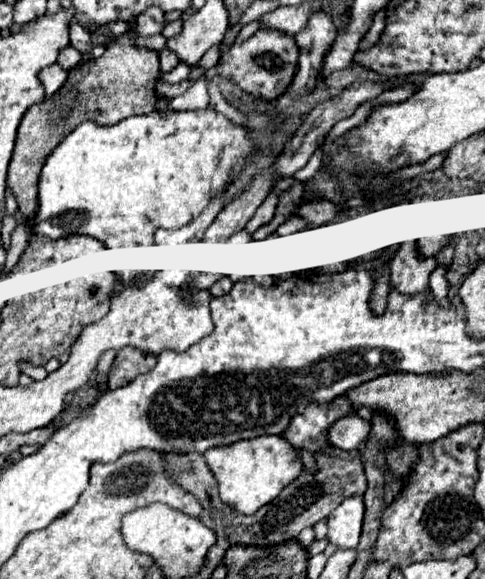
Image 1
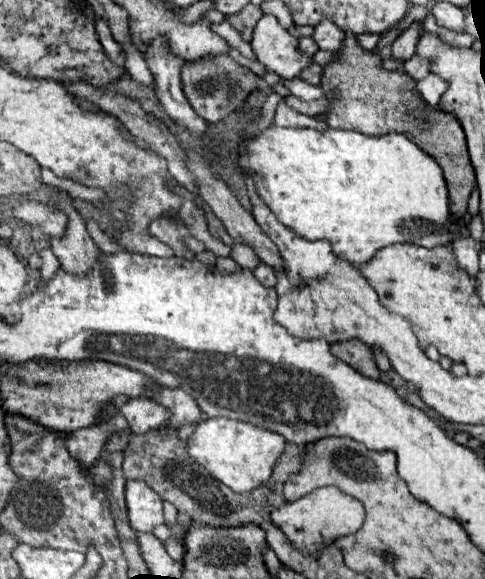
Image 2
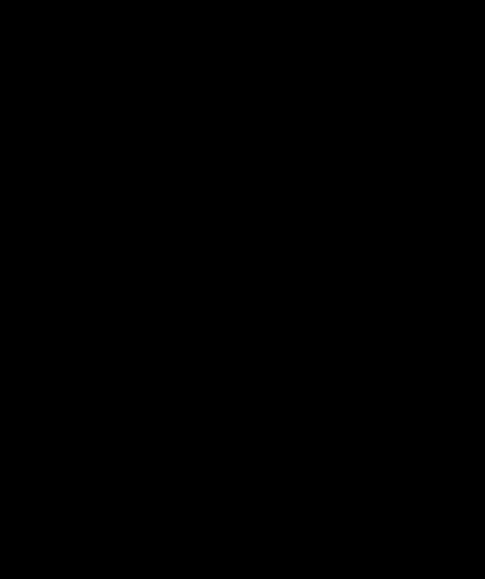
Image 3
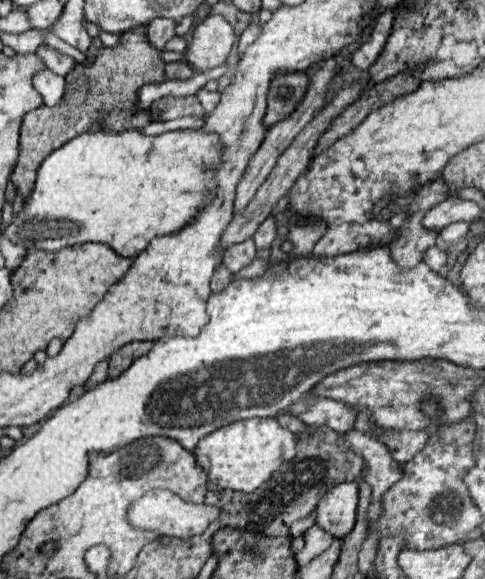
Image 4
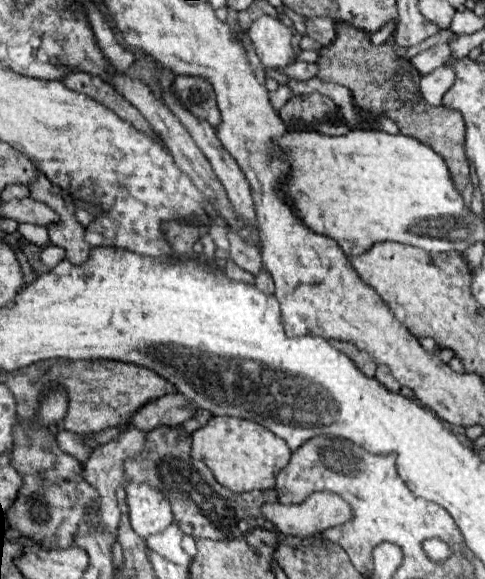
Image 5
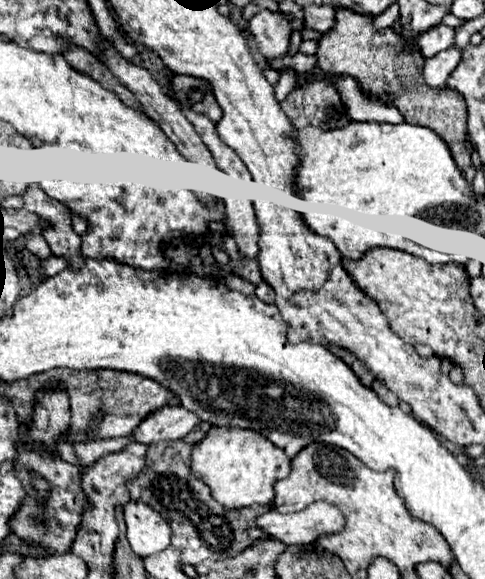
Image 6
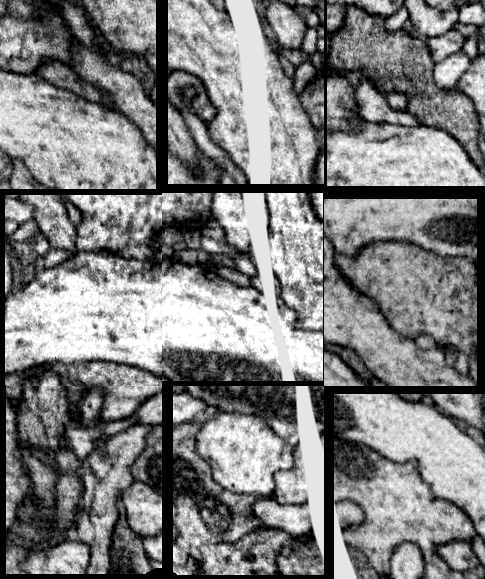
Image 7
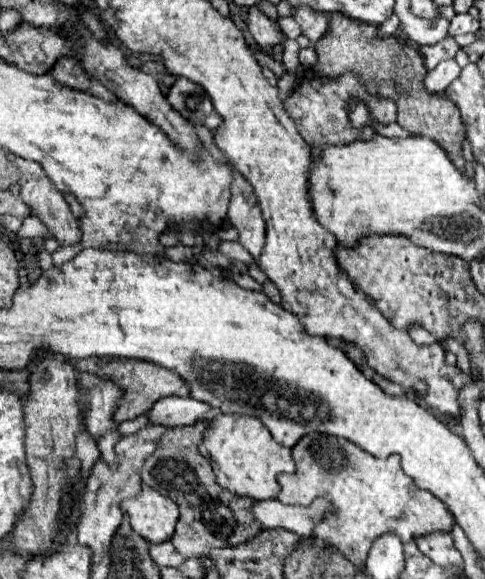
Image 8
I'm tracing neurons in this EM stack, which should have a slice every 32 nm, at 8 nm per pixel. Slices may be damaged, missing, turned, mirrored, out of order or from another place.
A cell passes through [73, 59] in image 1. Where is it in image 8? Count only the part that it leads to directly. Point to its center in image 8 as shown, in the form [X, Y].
[446, 50]

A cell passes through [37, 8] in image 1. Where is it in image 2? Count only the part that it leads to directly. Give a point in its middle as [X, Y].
[449, 16]

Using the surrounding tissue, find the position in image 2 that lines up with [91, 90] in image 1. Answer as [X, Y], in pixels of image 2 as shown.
[391, 102]

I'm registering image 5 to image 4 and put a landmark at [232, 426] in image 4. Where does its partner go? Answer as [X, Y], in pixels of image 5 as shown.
[252, 426]

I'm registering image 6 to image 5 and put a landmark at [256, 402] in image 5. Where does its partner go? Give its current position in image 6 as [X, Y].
[255, 411]

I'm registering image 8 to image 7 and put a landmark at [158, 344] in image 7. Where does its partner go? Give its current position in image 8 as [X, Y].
[167, 340]

